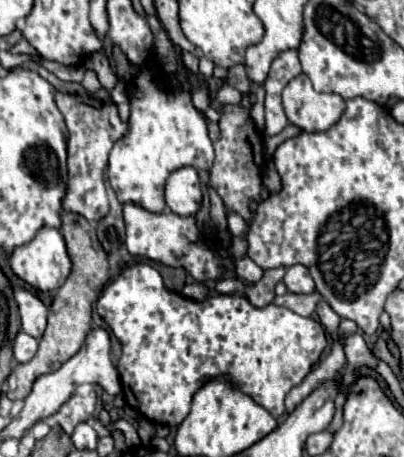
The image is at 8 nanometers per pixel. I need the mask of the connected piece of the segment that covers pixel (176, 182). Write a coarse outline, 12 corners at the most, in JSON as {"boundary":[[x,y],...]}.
{"boundary":[[196,168],[170,174],[166,204],[178,216],[192,216],[202,202]]}

